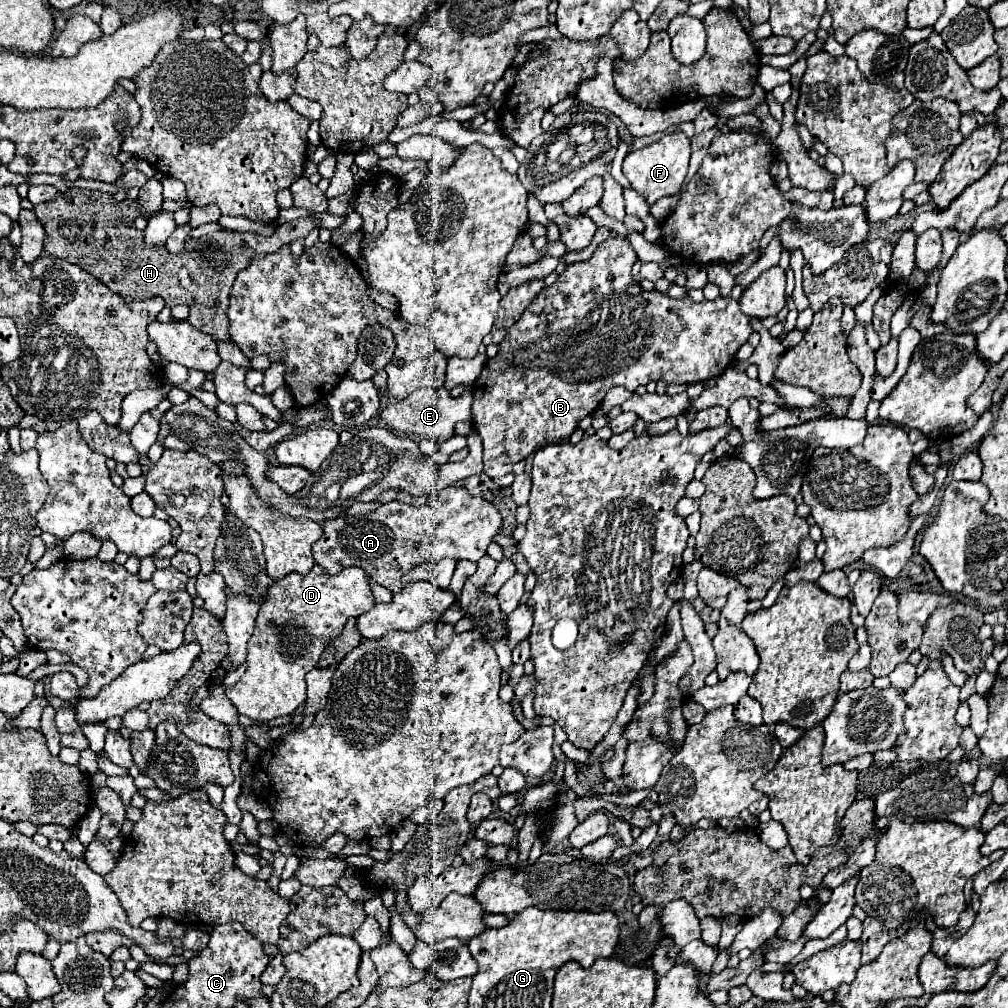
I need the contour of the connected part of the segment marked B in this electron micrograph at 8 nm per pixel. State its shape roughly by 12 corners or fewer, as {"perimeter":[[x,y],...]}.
{"perimeter":[[608,237],[472,385],[484,473],[568,439],[622,385],[704,383],[732,297],[646,291]]}

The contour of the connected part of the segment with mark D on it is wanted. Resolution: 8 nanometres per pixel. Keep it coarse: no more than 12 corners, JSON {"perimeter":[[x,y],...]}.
{"perimeter":[[346,567],[274,581],[226,689],[258,721],[306,701],[306,673],[350,617],[370,575]]}

